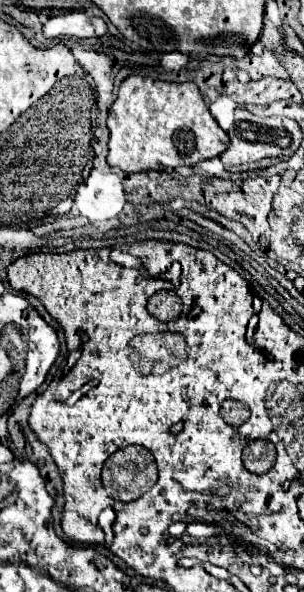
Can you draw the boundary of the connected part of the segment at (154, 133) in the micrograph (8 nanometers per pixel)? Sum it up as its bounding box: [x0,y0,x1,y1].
[107,76,229,174]

